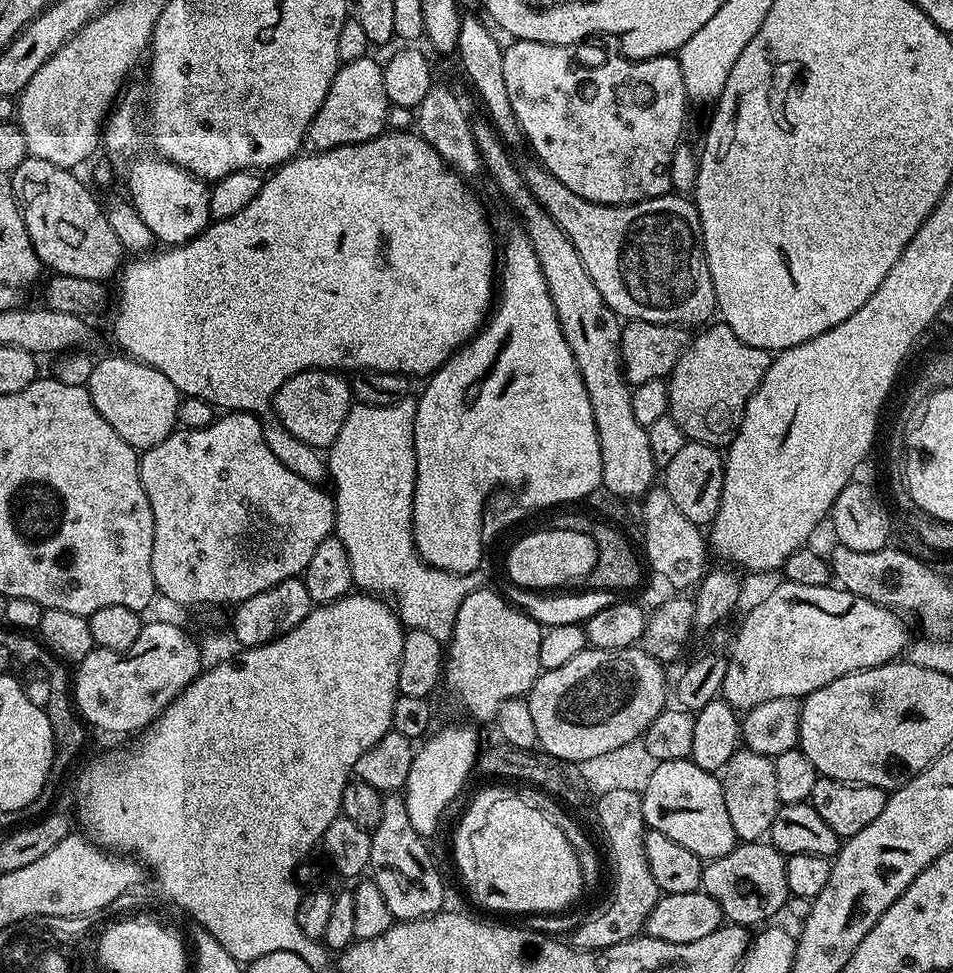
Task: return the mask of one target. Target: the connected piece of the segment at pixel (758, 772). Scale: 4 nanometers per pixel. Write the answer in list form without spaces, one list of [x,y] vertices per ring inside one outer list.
[[[741,747],[722,769],[726,814],[730,814],[730,826],[734,826],[737,841],[763,841],[774,822],[774,814],[780,808],[781,802],[778,798],[778,786],[774,782],[772,762],[771,756],[763,756]]]

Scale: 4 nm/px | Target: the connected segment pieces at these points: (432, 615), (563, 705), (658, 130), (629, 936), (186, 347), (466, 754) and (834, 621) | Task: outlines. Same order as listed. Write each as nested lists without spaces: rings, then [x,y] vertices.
[[[415,395],[394,402],[394,406],[366,406],[353,403],[348,411],[342,430],[326,452],[326,463],[330,484],[336,487],[336,527],[334,535],[346,546],[350,558],[352,583],[365,594],[379,594],[394,605],[405,629],[426,630],[426,634],[438,638],[447,645],[452,638],[454,622],[462,602],[474,594],[474,590],[485,587],[483,571],[447,572],[441,568],[431,568],[420,559],[416,543],[412,537],[412,507],[416,489],[416,455],[414,454],[414,418],[416,417]]]
[[[589,646],[582,650],[582,654],[574,654],[574,658],[563,666],[541,671],[526,697],[534,718],[537,745],[556,759],[579,762],[639,741],[650,722],[654,722],[669,703],[670,680],[664,677],[664,668],[661,661],[646,654],[640,646],[622,650]]]
[[[513,39],[512,45],[504,48],[502,58],[502,75],[506,77],[506,94],[510,94],[510,106],[514,106],[514,114],[520,123],[520,129],[524,132],[527,147],[536,151],[535,159],[543,167],[547,168],[562,186],[570,186],[574,194],[586,198],[590,202],[599,204],[637,204],[639,200],[647,200],[650,196],[669,195],[672,184],[672,159],[676,156],[676,147],[680,144],[680,135],[684,132],[684,119],[688,116],[688,91],[682,82],[682,66],[675,55],[655,56],[645,60],[629,60],[623,54],[616,54],[613,60],[605,64],[583,64],[575,56],[571,47],[562,44],[547,44],[546,42],[534,42],[533,40]]]
[[[626,787],[624,790],[610,790],[599,793],[596,804],[596,816],[600,819],[600,828],[608,839],[608,852],[612,855],[612,876],[616,881],[612,884],[612,901],[601,912],[585,919],[570,940],[575,947],[598,950],[606,946],[614,946],[618,942],[632,940],[645,931],[650,910],[661,898],[658,882],[654,882],[654,874],[650,874],[650,866],[644,853],[644,833],[646,825],[642,814],[640,792]]]
[[[385,130],[381,136],[376,136],[373,140],[367,140],[366,142],[338,146],[334,150],[326,150],[325,152],[300,154],[291,160],[287,160],[269,176],[272,177],[269,180],[267,177],[261,183],[258,194],[252,199],[250,206],[246,206],[246,210],[238,210],[238,214],[234,214],[234,218],[209,223],[208,227],[203,228],[190,242],[168,246],[160,250],[164,252],[156,250],[151,254],[137,255],[123,265],[118,276],[118,281],[120,280],[120,309],[117,310],[116,317],[112,320],[112,336],[116,339],[117,346],[120,347],[117,349],[123,355],[162,370],[162,374],[166,374],[166,378],[170,378],[170,382],[174,382],[174,386],[184,396],[197,396],[217,409],[224,408],[220,410],[256,414],[267,409],[278,389],[299,372],[345,370],[344,368],[348,368],[347,370],[363,370],[369,368],[370,370],[382,370],[383,372],[402,372],[409,378],[415,378],[415,376],[427,378],[433,372],[438,371],[451,358],[456,349],[461,348],[463,344],[467,344],[484,327],[490,315],[490,309],[494,304],[494,281],[498,276],[498,240],[496,244],[495,238],[492,237],[492,228],[488,225],[488,216],[484,213],[484,204],[472,193],[472,188],[468,185],[471,183],[460,173],[452,171],[448,163],[438,154],[438,150],[434,150],[434,146],[430,146],[430,142],[426,142],[415,131]]]
[[[452,724],[441,732],[433,731],[416,748],[416,757],[410,766],[410,778],[406,778],[402,795],[406,802],[406,814],[410,814],[410,823],[422,837],[431,838],[435,834],[436,827],[440,824],[440,815],[455,802],[468,775],[471,772],[473,774],[477,767],[482,743],[480,744],[475,730],[471,728],[473,725],[468,724]]]
[[[780,582],[765,600],[760,600],[744,616],[732,652],[727,653],[726,678],[720,696],[731,708],[747,710],[770,698],[803,698],[822,686],[830,686],[846,674],[876,668],[897,659],[910,643],[899,615],[881,604],[874,604],[858,594],[850,594],[839,586],[798,586]]]

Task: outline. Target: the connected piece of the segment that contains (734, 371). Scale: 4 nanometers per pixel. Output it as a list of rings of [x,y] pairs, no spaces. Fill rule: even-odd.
[[[712,322],[700,331],[704,330],[691,337],[688,347],[667,377],[668,415],[684,431],[688,440],[697,440],[712,448],[723,449],[731,444],[732,437],[736,435],[746,402],[754,390],[758,390],[766,370],[772,365],[773,357],[766,350],[742,342],[742,338],[738,338],[738,334],[734,334],[734,330],[730,330],[726,323]]]

